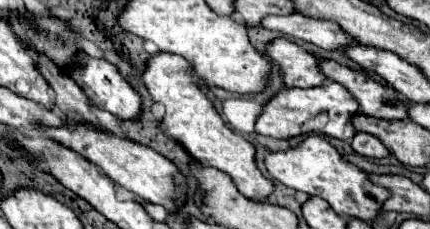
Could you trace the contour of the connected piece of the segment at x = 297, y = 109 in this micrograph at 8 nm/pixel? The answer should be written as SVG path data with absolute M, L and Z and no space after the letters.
M329 81L329 83L325 83L321 87L313 87L313 89L297 89L297 87L283 89L277 97L273 97L265 105L263 115L255 123L255 133L269 135L275 139L299 137L309 131L307 123L321 113L327 115L327 125L321 129L323 135L329 135L329 137L335 137L341 141L351 141L355 137L357 131L351 123L351 117L355 117L355 113L361 113L359 103L355 101L355 97L351 97L351 93L347 93L347 89L343 85L339 85L335 81Z

